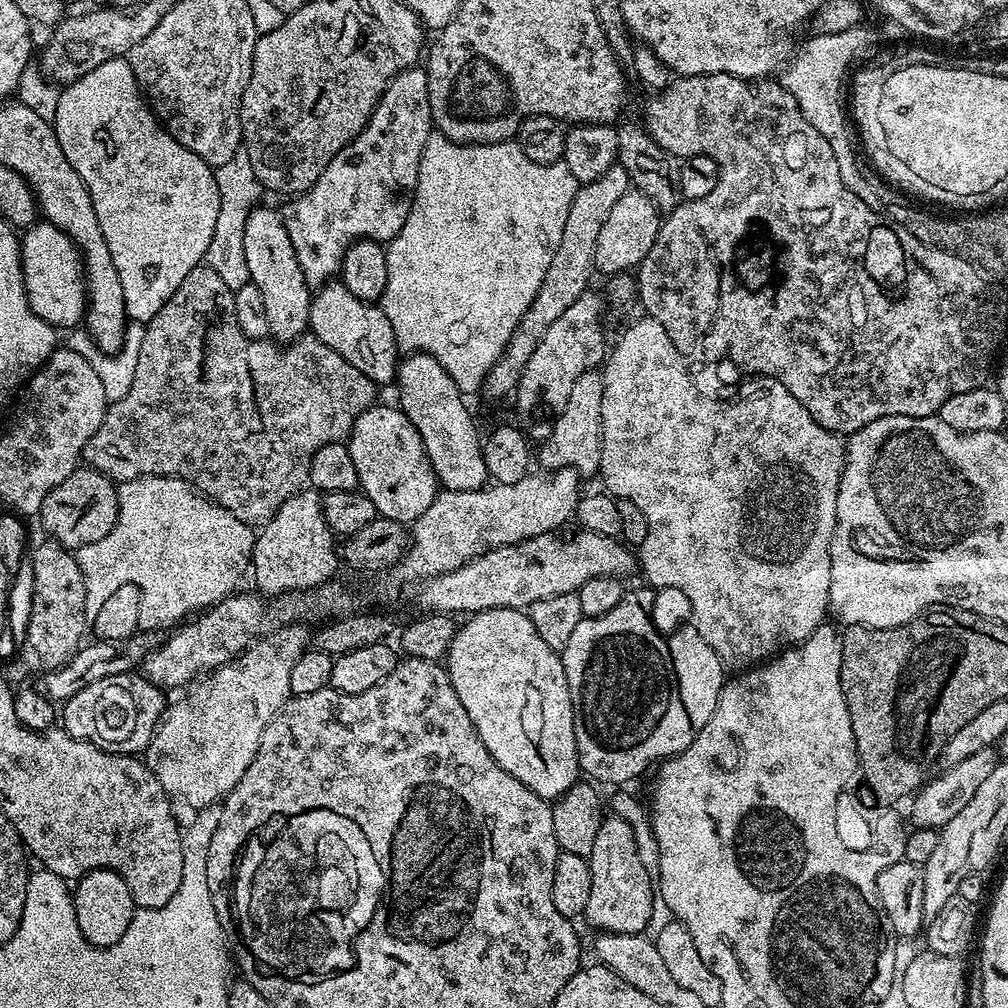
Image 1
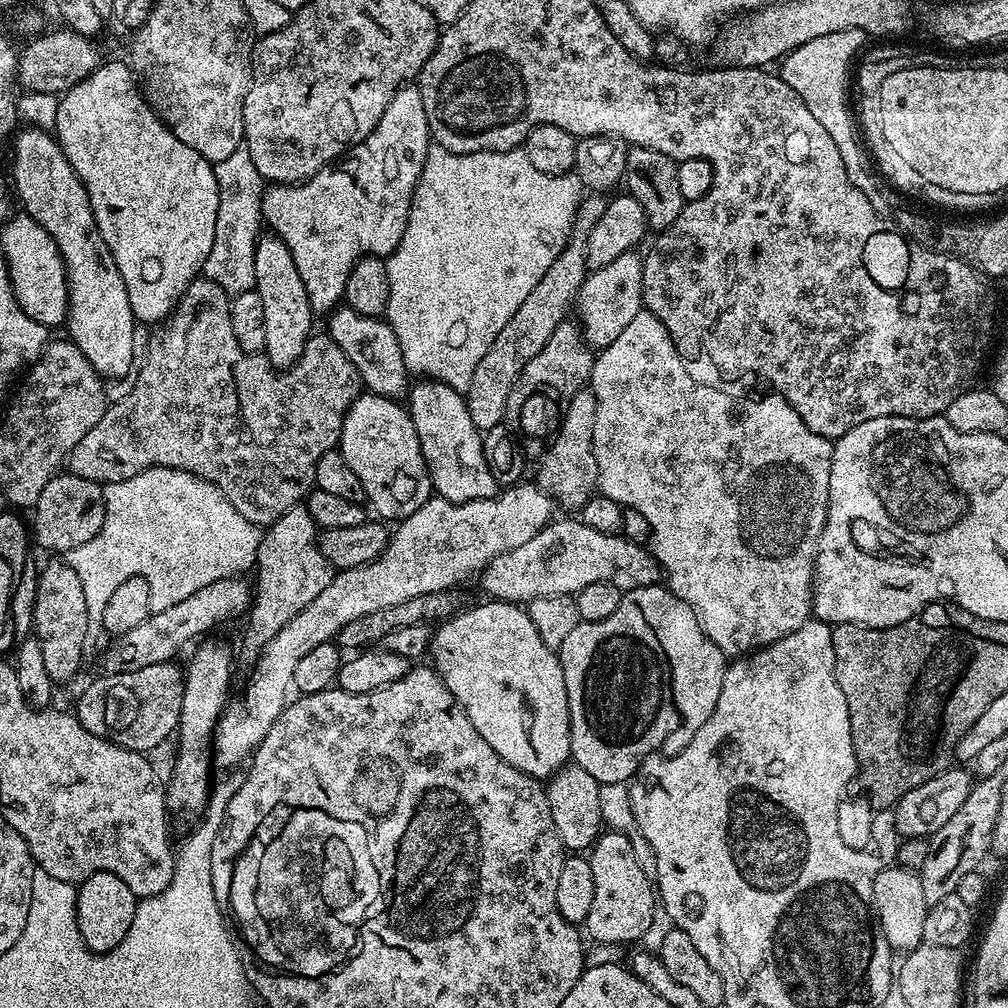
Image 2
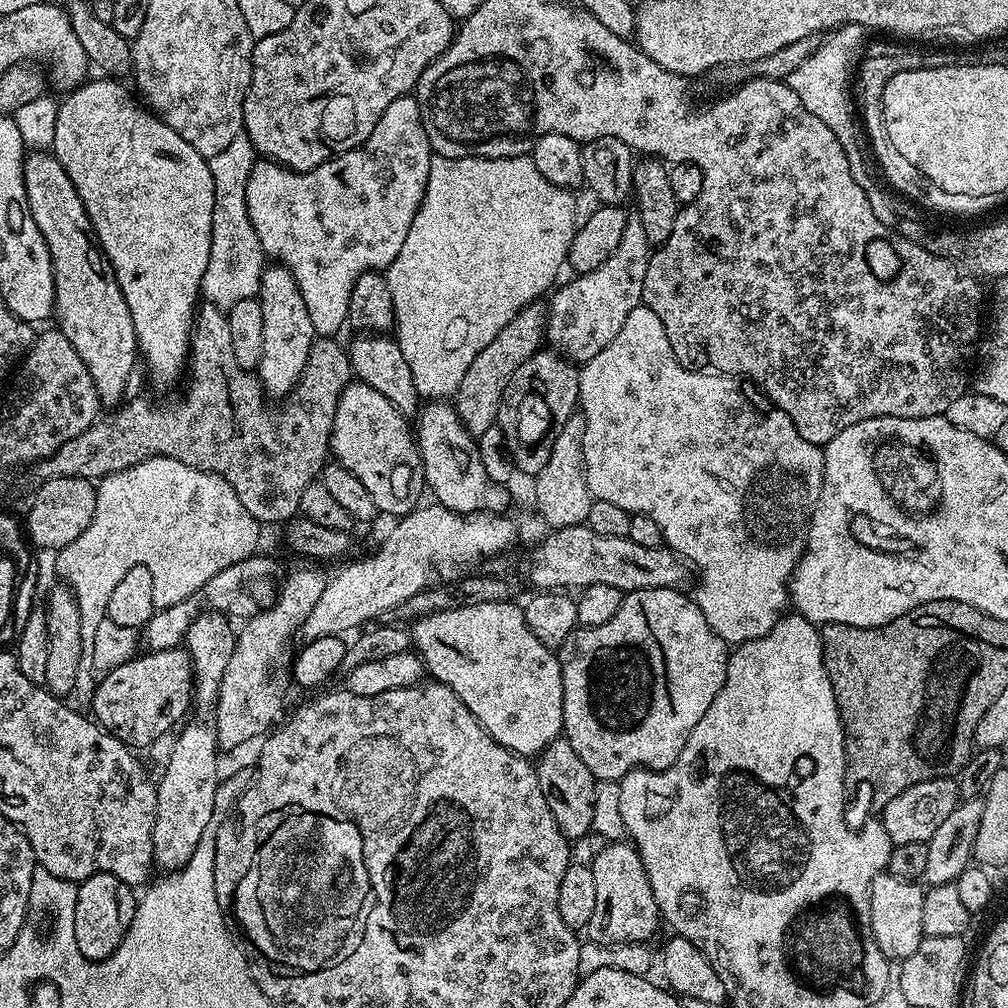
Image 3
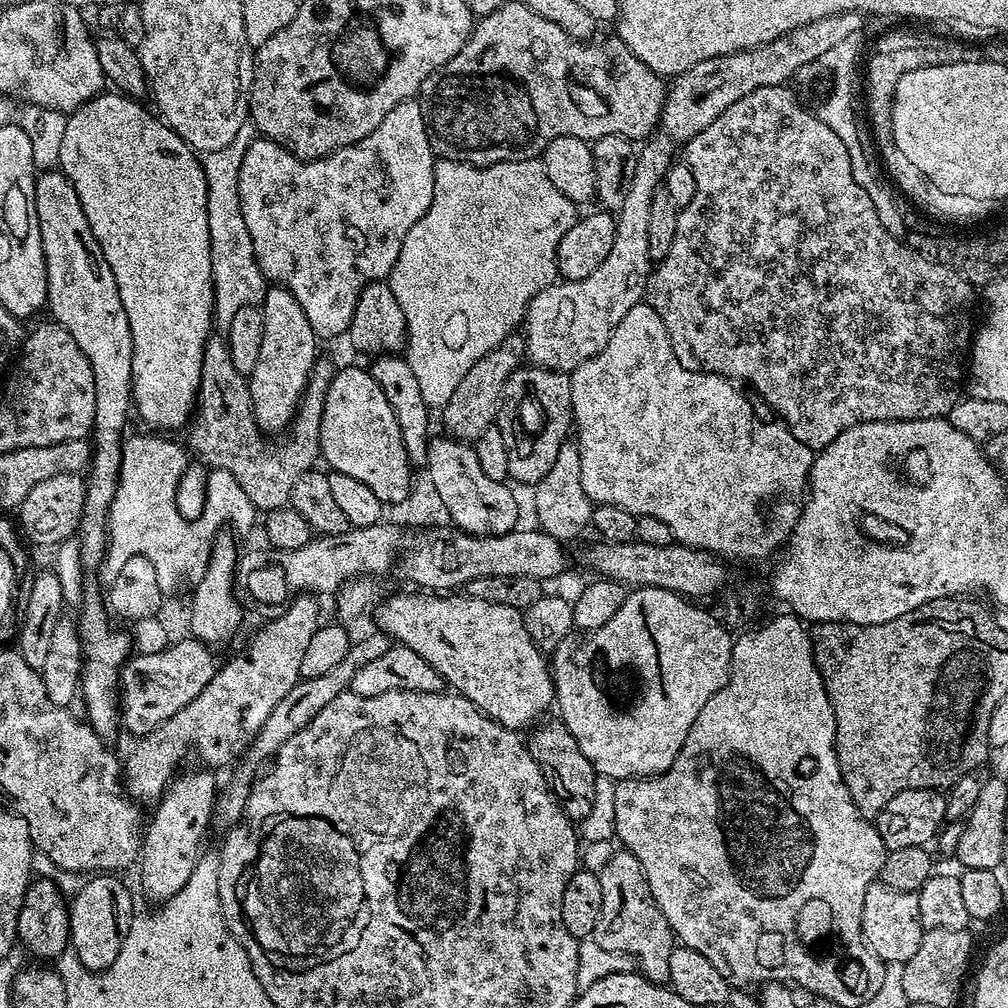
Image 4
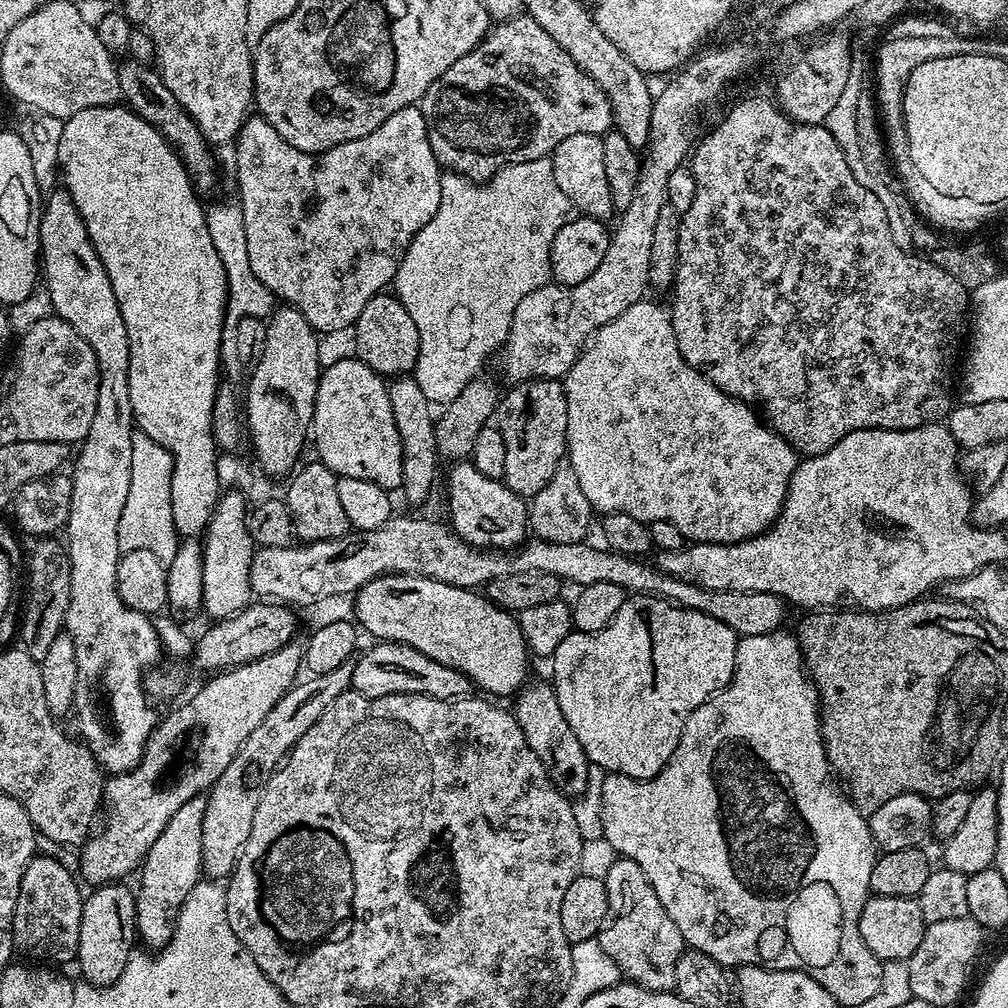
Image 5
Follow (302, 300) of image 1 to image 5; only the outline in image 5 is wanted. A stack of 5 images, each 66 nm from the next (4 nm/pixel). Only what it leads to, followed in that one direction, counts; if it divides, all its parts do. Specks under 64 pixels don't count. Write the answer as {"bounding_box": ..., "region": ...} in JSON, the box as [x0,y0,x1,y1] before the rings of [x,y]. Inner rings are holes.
{"bounding_box":[242,306,322,476],"region":[[[280,306],[266,320],[266,350],[262,350],[262,358],[251,369],[246,380],[246,393],[242,400],[242,408],[246,413],[246,432],[252,436],[252,448],[256,451],[256,460],[260,468],[268,476],[284,476],[297,467],[296,459],[304,448],[304,440],[309,439],[314,414],[316,391],[320,381],[322,363],[320,364],[320,344],[316,329],[302,318],[297,308]]]}

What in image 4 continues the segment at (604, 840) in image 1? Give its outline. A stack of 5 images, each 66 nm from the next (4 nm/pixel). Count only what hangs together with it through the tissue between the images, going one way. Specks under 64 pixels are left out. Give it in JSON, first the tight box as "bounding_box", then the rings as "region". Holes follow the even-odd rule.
{"bounding_box":[591,850,674,985],"region":[[[627,850],[613,851],[610,862],[602,866],[598,873],[602,882],[602,914],[598,926],[592,931],[591,939],[596,941],[602,950],[625,952],[636,957],[639,971],[655,984],[667,985],[670,978],[670,954],[674,947],[672,927],[666,922],[662,910],[650,894],[646,874]]]}

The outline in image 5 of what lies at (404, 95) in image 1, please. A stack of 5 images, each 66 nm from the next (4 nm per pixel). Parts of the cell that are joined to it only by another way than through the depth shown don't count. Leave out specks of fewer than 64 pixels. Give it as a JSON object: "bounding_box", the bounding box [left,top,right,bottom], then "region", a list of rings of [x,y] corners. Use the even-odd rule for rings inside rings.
{"bounding_box":[234,106,442,333],"region":[[[419,106],[398,110],[398,114],[390,114],[390,118],[386,118],[386,122],[382,122],[378,130],[366,134],[366,138],[358,138],[354,142],[339,144],[330,150],[317,153],[303,152],[290,146],[290,142],[286,142],[282,134],[278,134],[278,130],[274,130],[274,126],[266,122],[264,116],[252,114],[241,124],[234,145],[237,152],[234,175],[236,175],[236,184],[240,187],[238,205],[242,218],[245,220],[247,253],[255,277],[262,282],[262,285],[269,288],[277,301],[283,302],[287,307],[297,308],[302,318],[306,318],[306,322],[310,322],[310,326],[316,329],[317,333],[340,332],[343,328],[351,329],[355,325],[358,314],[362,314],[366,302],[370,302],[370,298],[381,295],[387,289],[384,287],[387,284],[389,287],[395,281],[398,266],[414,234],[418,234],[418,230],[422,230],[422,226],[426,226],[426,222],[430,222],[434,214],[438,214],[438,202],[442,202],[442,182],[440,181],[442,169],[430,146],[426,118],[422,110]]]}

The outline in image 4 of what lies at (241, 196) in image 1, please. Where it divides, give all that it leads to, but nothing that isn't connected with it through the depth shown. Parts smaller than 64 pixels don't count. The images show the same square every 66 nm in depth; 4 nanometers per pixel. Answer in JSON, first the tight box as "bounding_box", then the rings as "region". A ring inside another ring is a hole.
{"bounding_box":[201,120,268,334],"region":[[[249,120],[242,124],[229,145],[205,153],[201,161],[207,184],[207,226],[210,228],[211,276],[215,288],[214,326],[222,334],[227,333],[229,321],[244,306],[261,305],[268,289],[268,281],[257,264],[250,230],[242,217],[238,186],[246,150],[257,136],[256,124]]]}

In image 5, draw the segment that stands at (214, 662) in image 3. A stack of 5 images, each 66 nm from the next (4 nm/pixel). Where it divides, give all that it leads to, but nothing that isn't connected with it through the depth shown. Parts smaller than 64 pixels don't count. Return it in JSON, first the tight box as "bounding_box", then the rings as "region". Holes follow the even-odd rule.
{"bounding_box":[135,490,254,950],"region":[[[228,490],[221,495],[216,502],[216,509],[210,518],[207,528],[204,530],[202,537],[202,605],[203,615],[208,615],[209,621],[217,622],[230,619],[234,615],[238,615],[250,601],[253,599],[252,587],[248,581],[250,574],[250,566],[252,565],[252,554],[254,545],[252,535],[248,529],[248,518],[250,515],[250,504],[244,501],[244,496],[240,492],[232,492],[236,490]],[[203,795],[190,798],[188,802],[174,810],[170,822],[154,846],[146,854],[143,864],[138,869],[140,889],[135,889],[136,897],[136,935],[148,950],[165,948],[176,929],[176,919],[182,902],[194,890],[196,883],[202,879],[202,818],[206,814],[206,799]]]}

